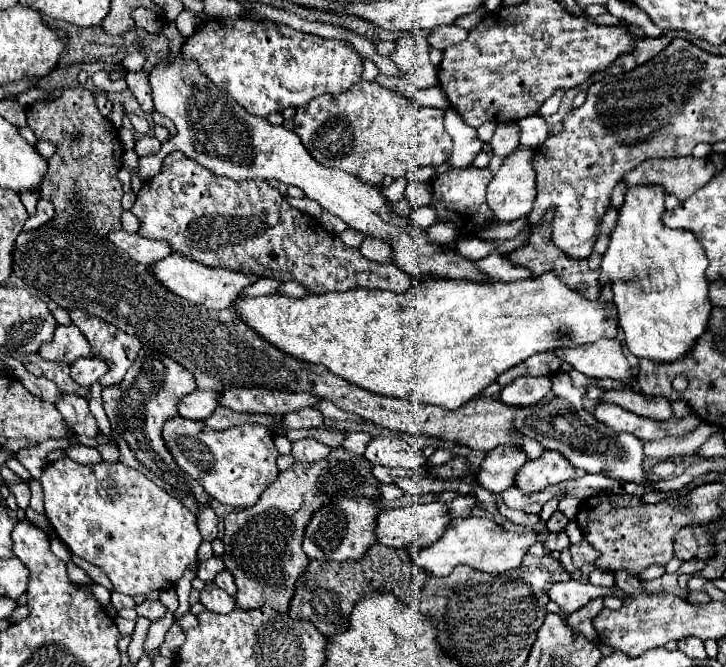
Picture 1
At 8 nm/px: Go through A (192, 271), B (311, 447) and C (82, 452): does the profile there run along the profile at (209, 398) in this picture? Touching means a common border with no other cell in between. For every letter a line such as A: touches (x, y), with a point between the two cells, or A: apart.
A: apart
B: apart
C: apart

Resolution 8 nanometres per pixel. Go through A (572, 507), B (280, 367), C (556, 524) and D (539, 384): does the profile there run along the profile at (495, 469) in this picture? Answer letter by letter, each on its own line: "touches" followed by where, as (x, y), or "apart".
A: apart
B: touches (501, 445)
C: apart
D: apart

